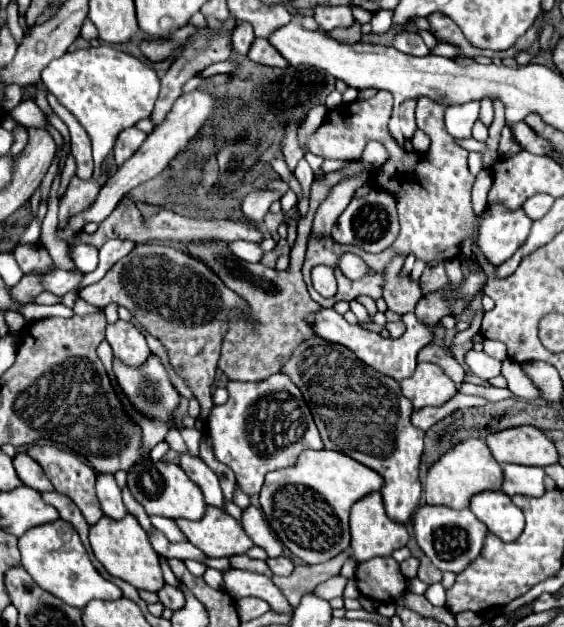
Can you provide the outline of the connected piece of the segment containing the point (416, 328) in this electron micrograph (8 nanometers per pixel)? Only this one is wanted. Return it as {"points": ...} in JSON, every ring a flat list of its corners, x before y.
{"points":[[322,310,318,314,308,316,308,322,314,324,314,330,316,330,318,336,322,336,328,342,336,342,336,344,342,344,342,346,350,348,364,364,376,368,378,372,382,372,386,376,392,376,398,382,402,382,404,378,410,378,414,374,418,350,424,348,424,344,430,344,430,340,432,340,432,328,420,324,412,312,403,315,401,320,406,326,406,332,400,338,394,340,394,338,382,338,378,332,364,330,358,324,352,326,344,320,344,316,336,314,334,310]]}

